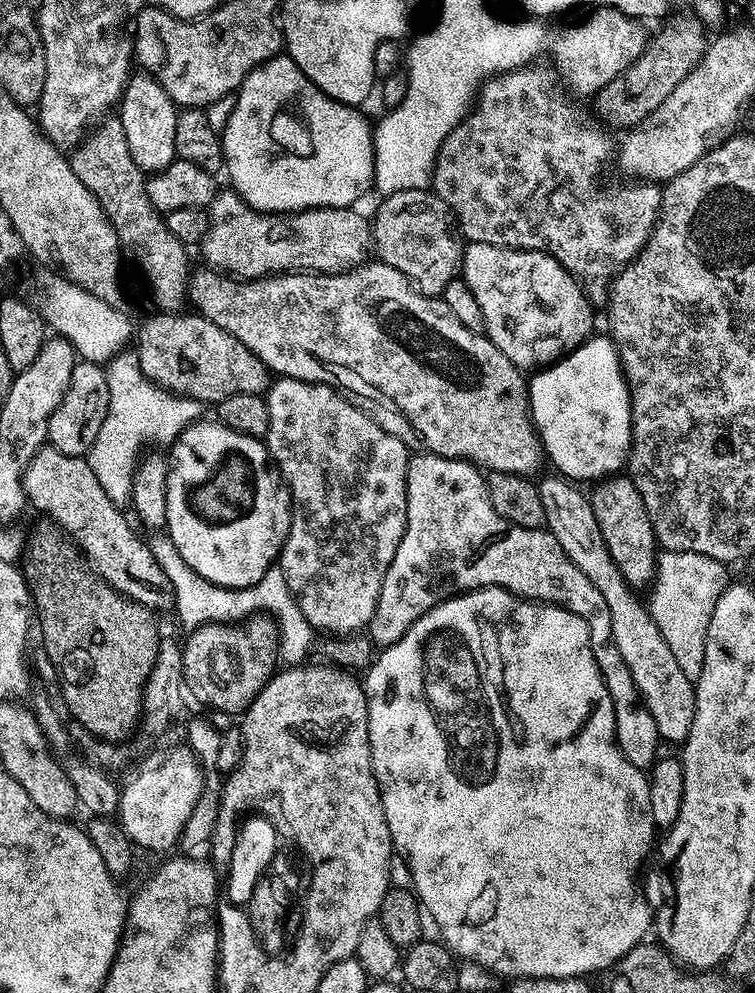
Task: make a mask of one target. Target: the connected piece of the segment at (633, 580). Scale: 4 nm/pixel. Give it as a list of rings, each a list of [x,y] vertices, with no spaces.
[[[624,474],[602,480],[590,492],[594,518],[598,518],[598,530],[609,548],[609,554],[618,566],[622,578],[633,590],[647,589],[656,579],[656,557],[658,545],[650,514],[646,514],[646,502],[634,486],[634,482]]]

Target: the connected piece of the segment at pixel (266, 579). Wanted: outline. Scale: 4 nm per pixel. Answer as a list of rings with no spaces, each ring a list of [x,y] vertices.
[[[152,534],[147,537],[146,543],[158,566],[166,574],[166,578],[172,587],[174,597],[174,609],[180,615],[180,620],[188,630],[199,628],[206,624],[227,625],[231,616],[236,616],[239,612],[258,612],[254,614],[266,614],[274,618],[274,624],[280,633],[279,659],[288,666],[300,666],[309,659],[308,651],[313,651],[314,629],[308,625],[307,618],[302,614],[302,610],[296,605],[296,600],[292,596],[292,591],[288,589],[288,583],[284,577],[284,571],[279,566],[266,569],[262,579],[258,580],[254,586],[249,588],[220,588],[212,584],[206,578],[202,578],[178,554],[174,542],[166,534]]]

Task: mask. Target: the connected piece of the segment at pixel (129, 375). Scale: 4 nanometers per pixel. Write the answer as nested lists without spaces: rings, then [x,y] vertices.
[[[123,350],[106,366],[108,373],[108,389],[110,390],[110,402],[106,410],[106,422],[102,422],[102,430],[98,430],[98,438],[94,438],[94,446],[88,451],[87,462],[90,470],[94,470],[94,478],[102,482],[102,490],[106,490],[106,498],[110,498],[117,506],[124,506],[132,499],[132,483],[136,473],[136,465],[141,457],[140,446],[150,440],[158,444],[171,446],[190,425],[197,423],[204,412],[205,405],[198,400],[192,400],[188,396],[175,396],[156,384],[151,384],[142,374],[140,363],[135,351]]]

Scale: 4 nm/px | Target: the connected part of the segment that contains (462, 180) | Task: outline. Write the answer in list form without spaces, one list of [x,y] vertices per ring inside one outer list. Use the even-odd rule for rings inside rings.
[[[525,66],[514,68],[508,72],[493,74],[480,85],[478,95],[475,97],[470,111],[461,120],[457,128],[450,130],[450,134],[444,139],[438,150],[436,161],[432,167],[430,188],[452,213],[455,227],[465,241],[473,244],[486,242],[503,248],[514,248],[521,252],[546,252],[579,282],[584,290],[585,297],[593,305],[607,305],[610,300],[613,281],[620,275],[624,267],[632,263],[638,253],[642,251],[652,234],[653,228],[656,226],[656,221],[660,219],[662,192],[652,182],[615,184],[612,181],[611,174],[608,173],[612,168],[612,144],[608,141],[607,134],[568,97],[567,90],[560,85],[561,77],[555,67],[552,67],[553,69],[536,67]]]

